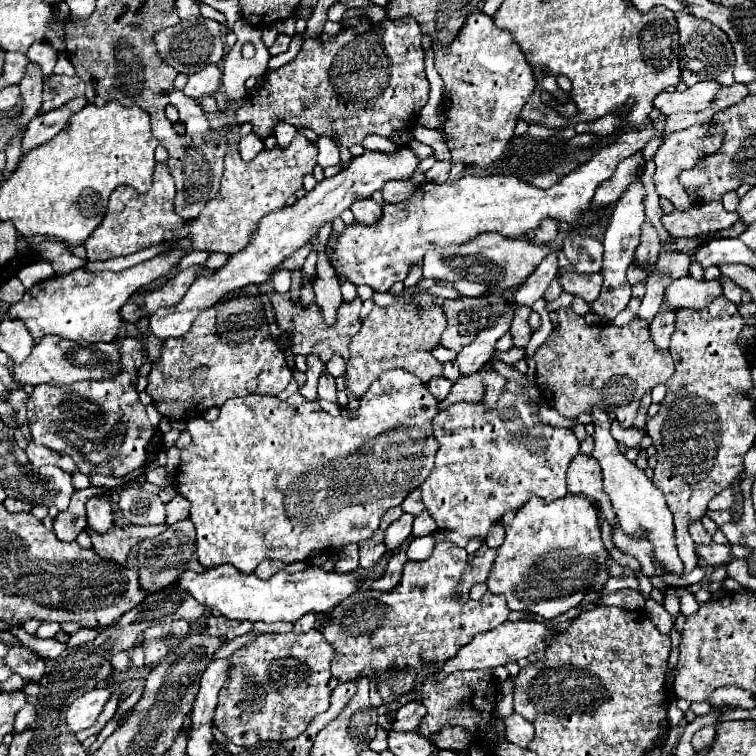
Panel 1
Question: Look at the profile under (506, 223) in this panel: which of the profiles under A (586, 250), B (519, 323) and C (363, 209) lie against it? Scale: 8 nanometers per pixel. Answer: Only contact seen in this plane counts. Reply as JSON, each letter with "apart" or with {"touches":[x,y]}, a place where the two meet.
{"A":{"touches":[579,232]},"B":"apart","C":{"touches":[375,221]}}

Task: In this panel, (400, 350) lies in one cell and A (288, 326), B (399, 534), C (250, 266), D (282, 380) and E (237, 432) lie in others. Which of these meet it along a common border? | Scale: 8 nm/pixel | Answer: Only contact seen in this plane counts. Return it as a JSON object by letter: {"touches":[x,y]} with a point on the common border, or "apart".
{"A":{"touches":[350,341]},"B":"apart","C":"apart","D":"apart","E":{"touches":[391,369]}}

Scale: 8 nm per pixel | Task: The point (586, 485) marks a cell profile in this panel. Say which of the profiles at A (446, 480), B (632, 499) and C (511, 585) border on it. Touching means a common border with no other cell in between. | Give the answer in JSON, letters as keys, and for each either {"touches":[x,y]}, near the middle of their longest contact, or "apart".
{"A":{"touches":[566,472]},"B":{"touches":[604,490]},"C":{"touches":[581,495]}}

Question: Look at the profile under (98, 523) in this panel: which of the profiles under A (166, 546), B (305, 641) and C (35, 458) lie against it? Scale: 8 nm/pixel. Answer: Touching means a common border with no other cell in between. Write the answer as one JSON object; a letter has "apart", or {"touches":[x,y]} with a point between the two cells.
{"A":"apart","B":"apart","C":"apart"}

